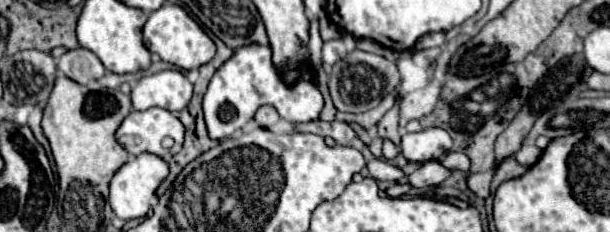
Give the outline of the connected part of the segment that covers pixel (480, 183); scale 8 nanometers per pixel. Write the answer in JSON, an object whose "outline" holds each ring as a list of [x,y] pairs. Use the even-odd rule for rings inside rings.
{"outline":[[[492,170],[486,174],[480,174],[480,178],[466,178],[466,186],[480,198],[486,198],[490,194],[490,178]]]}

